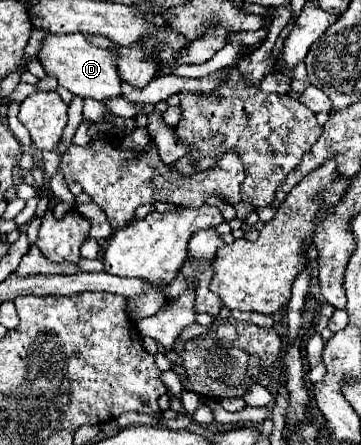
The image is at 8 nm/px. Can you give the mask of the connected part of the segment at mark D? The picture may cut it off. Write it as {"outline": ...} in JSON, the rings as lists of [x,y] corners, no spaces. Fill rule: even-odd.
{"outline":[[[49,34],[37,58],[43,64],[45,72],[57,78],[59,86],[67,88],[69,92],[77,96],[93,98],[93,100],[109,100],[109,98],[121,96],[123,80],[117,70],[117,50],[115,48],[97,48],[89,44],[81,34],[65,34],[65,36]]]}

